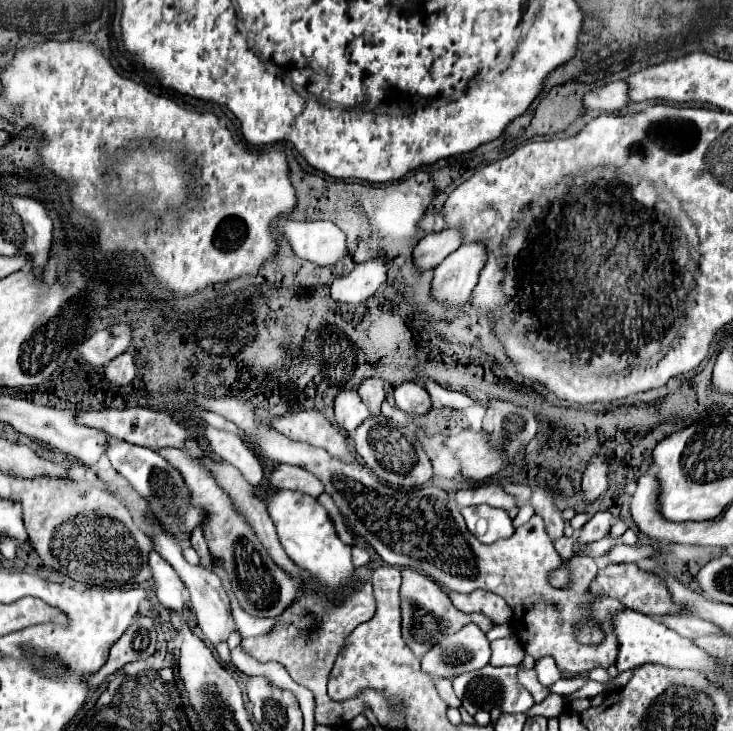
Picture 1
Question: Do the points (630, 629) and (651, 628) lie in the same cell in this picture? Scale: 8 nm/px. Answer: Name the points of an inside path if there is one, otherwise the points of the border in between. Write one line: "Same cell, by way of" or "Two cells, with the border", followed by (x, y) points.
Same cell, by way of (641, 629)

